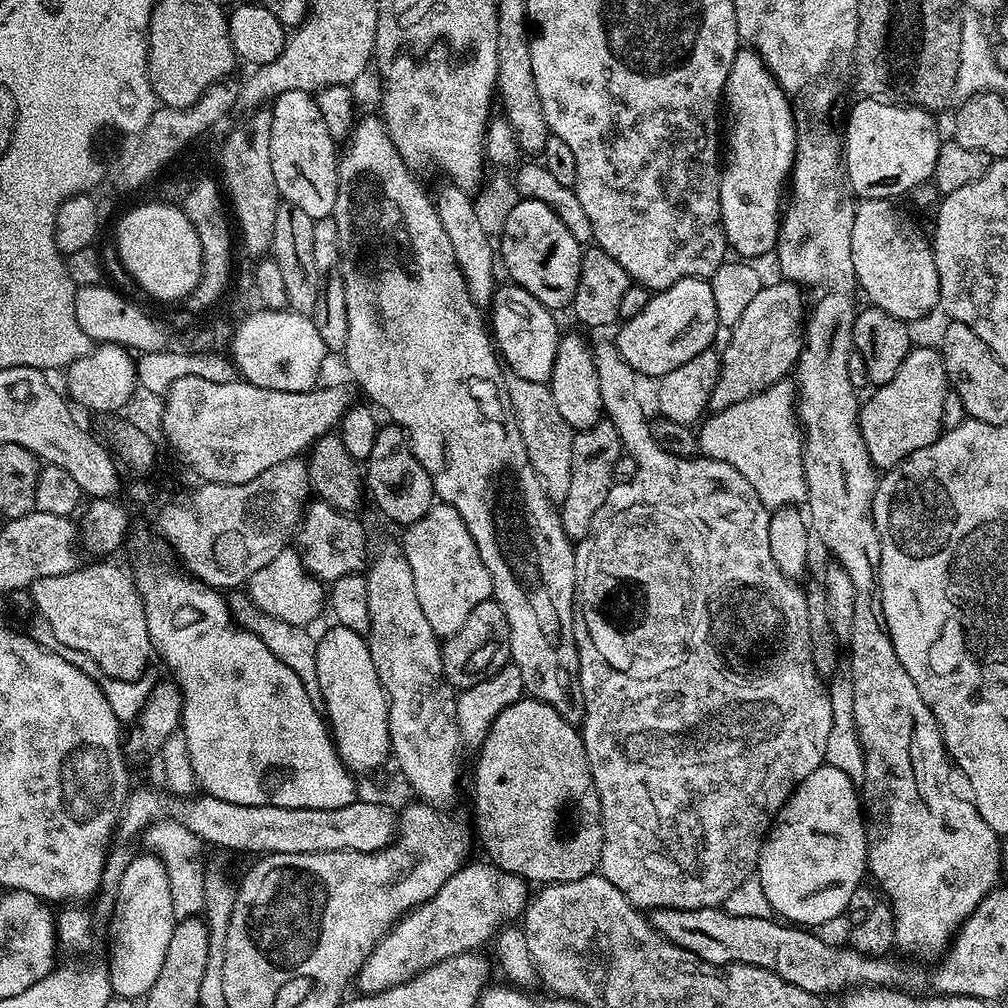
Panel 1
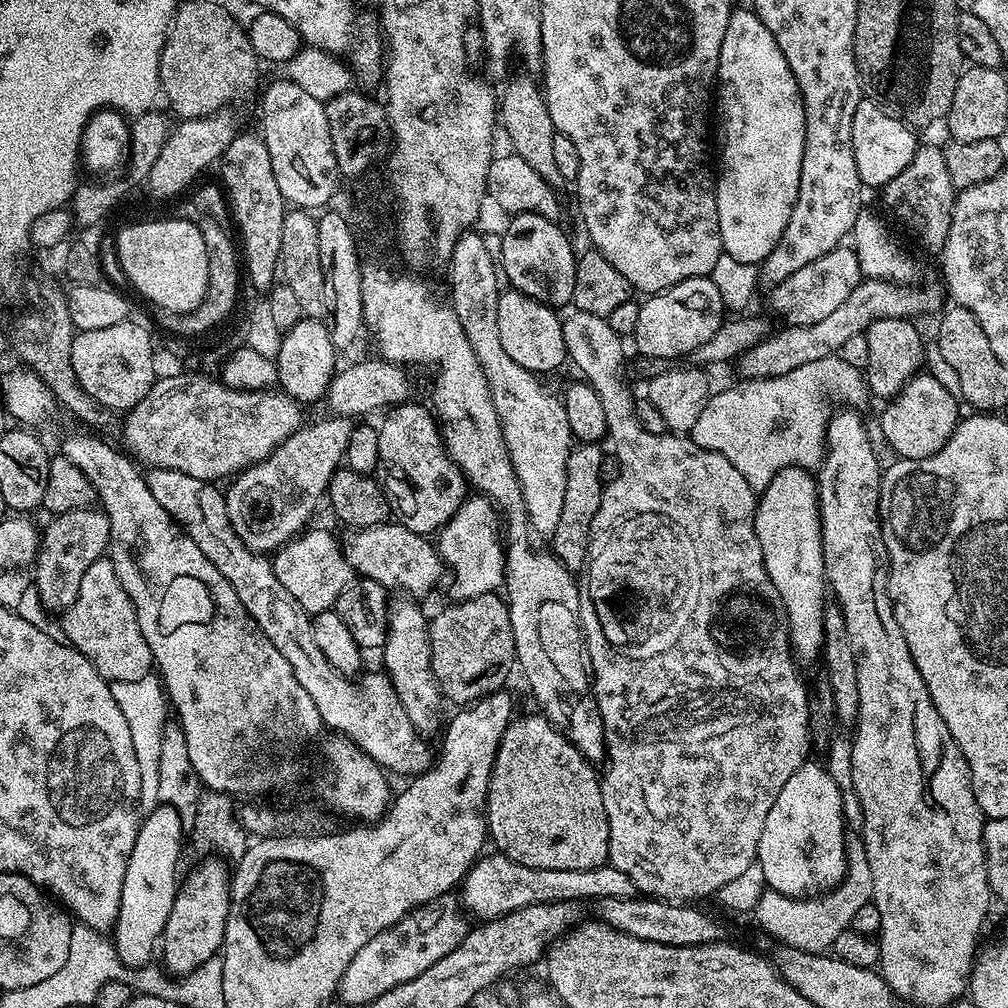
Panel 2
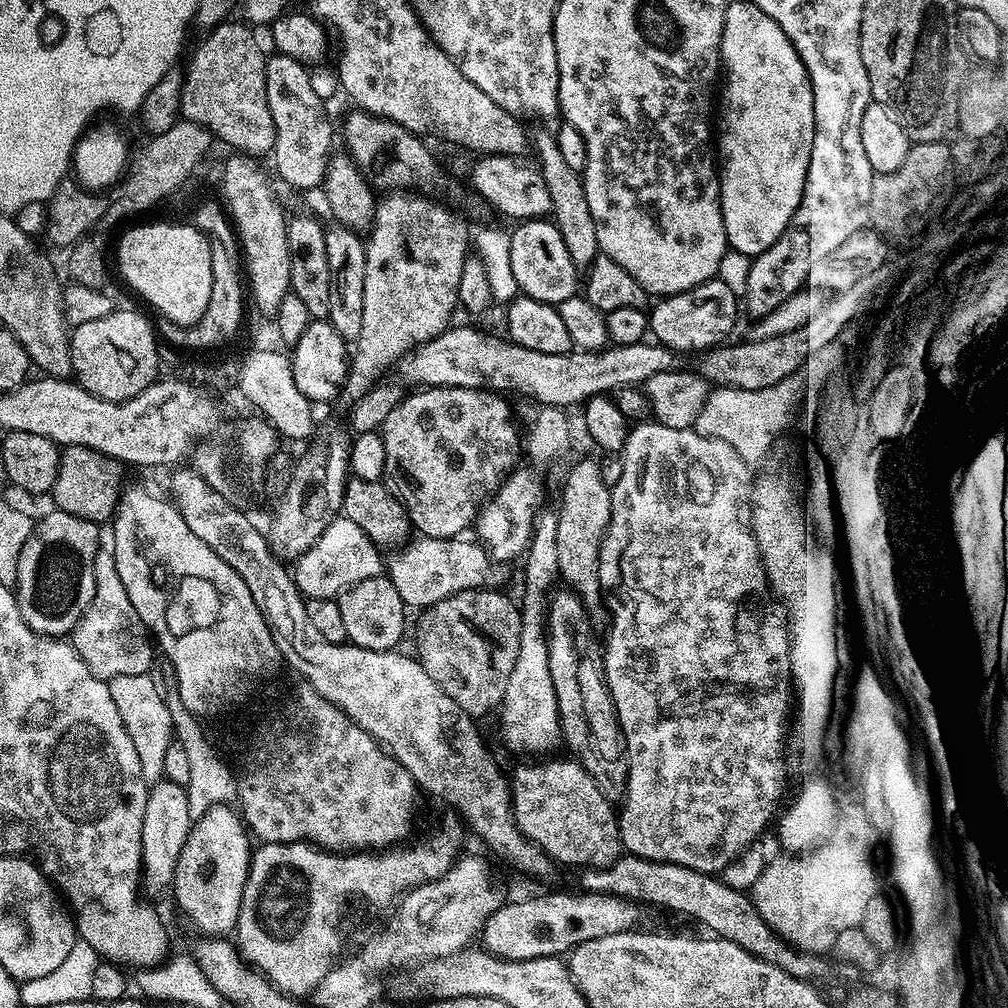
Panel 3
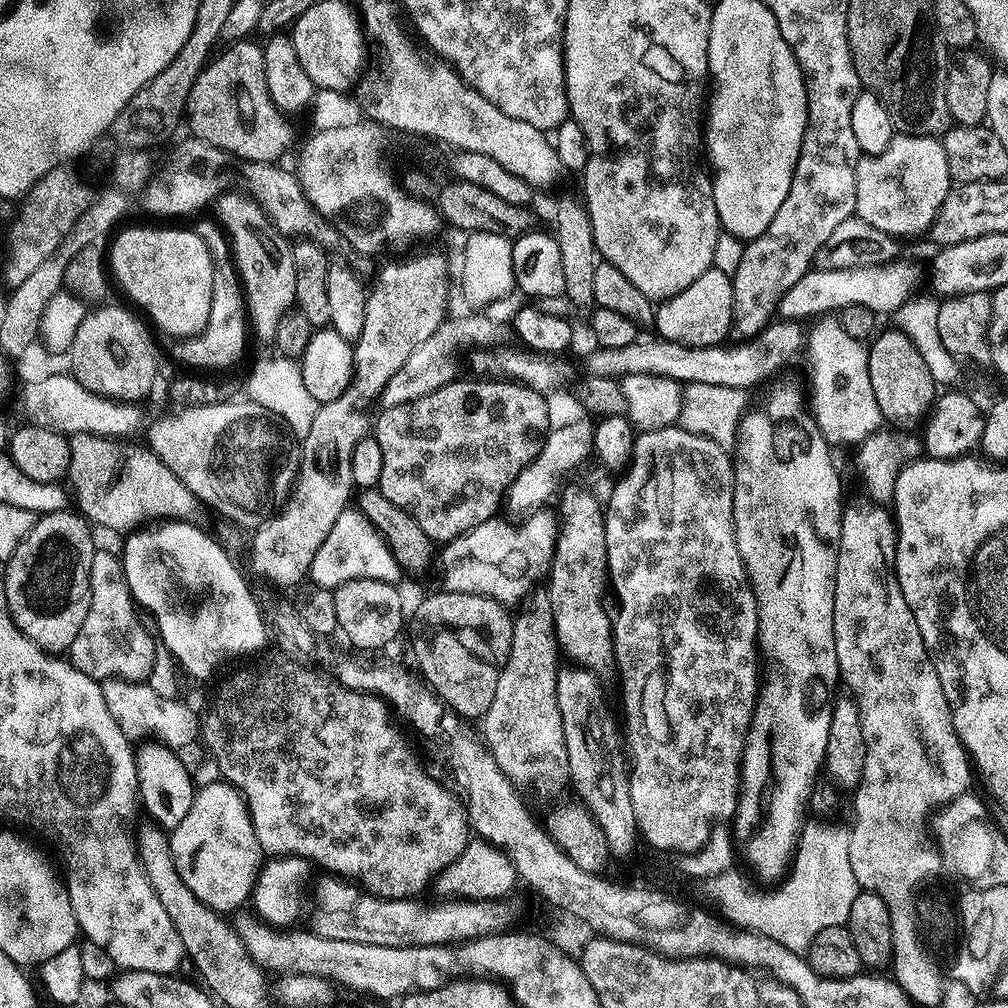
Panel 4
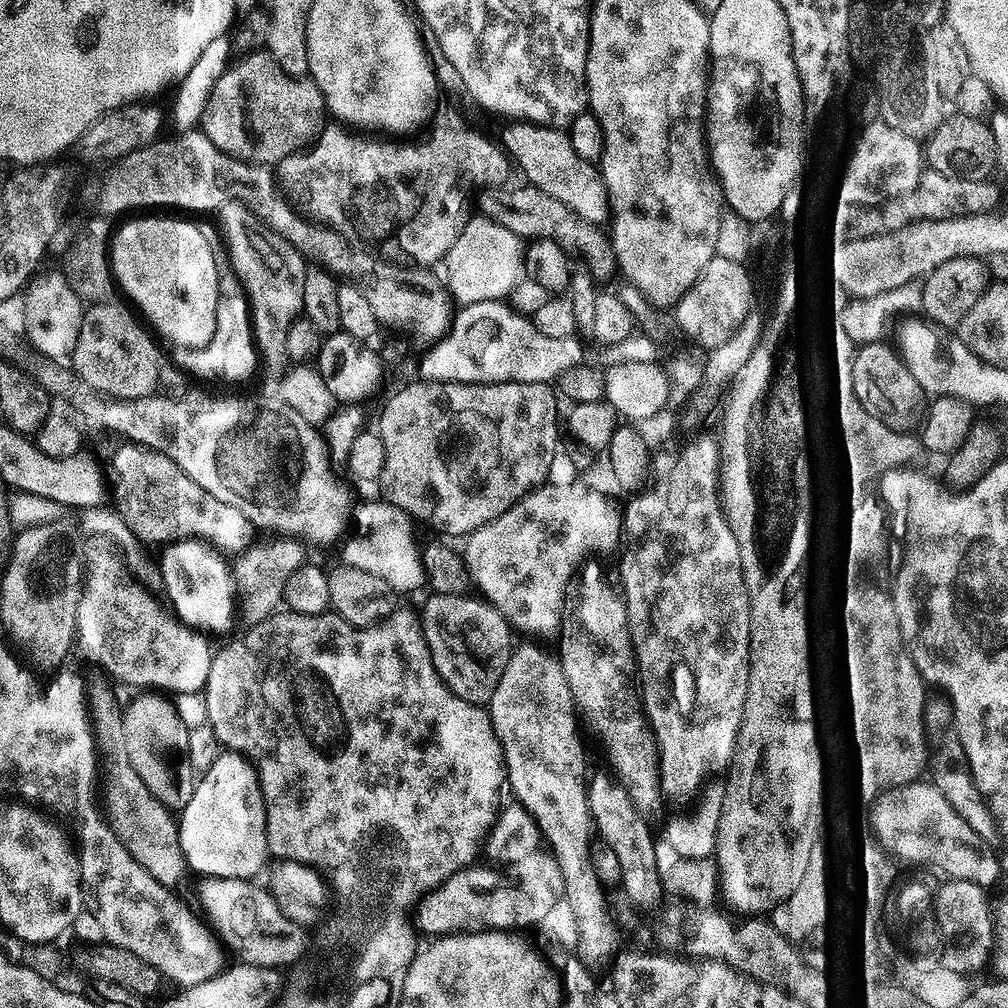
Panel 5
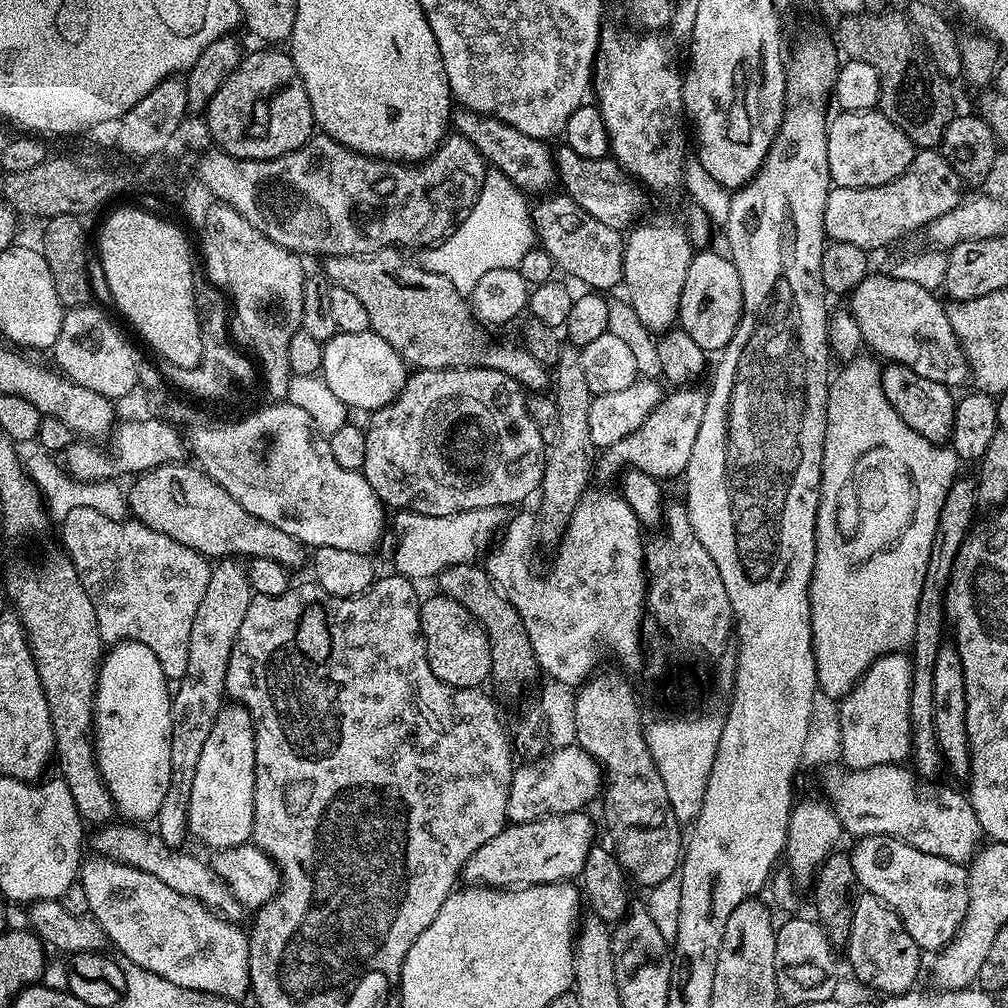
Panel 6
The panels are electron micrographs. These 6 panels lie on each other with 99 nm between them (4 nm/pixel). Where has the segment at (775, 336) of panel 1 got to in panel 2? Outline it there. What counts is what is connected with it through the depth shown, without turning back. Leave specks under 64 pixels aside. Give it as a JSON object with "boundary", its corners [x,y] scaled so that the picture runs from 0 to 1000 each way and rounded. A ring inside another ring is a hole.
{"boundary":[[[834,244],[796,264],[796,268],[791,268],[789,272],[784,272],[784,276],[769,283],[765,287],[766,306],[778,316],[779,322],[810,320],[826,311],[854,279],[855,271],[848,246]]]}

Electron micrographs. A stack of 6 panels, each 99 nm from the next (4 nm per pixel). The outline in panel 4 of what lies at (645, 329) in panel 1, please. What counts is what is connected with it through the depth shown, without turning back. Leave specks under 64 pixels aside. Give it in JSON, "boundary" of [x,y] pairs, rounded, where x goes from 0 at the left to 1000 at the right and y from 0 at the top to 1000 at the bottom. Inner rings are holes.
{"boundary":[[[708,265],[699,268],[692,280],[685,280],[677,292],[651,306],[650,332],[654,336],[677,340],[683,344],[717,342],[722,337],[722,328],[727,325],[726,275]]]}

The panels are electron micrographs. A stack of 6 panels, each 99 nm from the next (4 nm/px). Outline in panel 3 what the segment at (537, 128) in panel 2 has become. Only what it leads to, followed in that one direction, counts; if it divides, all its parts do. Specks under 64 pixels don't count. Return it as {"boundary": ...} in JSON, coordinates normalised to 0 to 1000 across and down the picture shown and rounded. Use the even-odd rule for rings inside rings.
{"boundary":[[[529,130],[526,135],[526,147],[527,150],[528,147],[532,150],[533,161],[531,162],[538,173],[538,181],[542,181],[542,188],[546,191],[548,201],[546,217],[552,223],[554,232],[558,232],[558,240],[562,240],[562,248],[565,250],[565,256],[572,267],[582,267],[588,256],[595,250],[595,241],[593,228],[585,212],[585,203],[581,201],[579,176],[576,172],[565,169],[565,165],[562,165],[562,160],[554,150],[551,134],[547,130],[532,132]]]}

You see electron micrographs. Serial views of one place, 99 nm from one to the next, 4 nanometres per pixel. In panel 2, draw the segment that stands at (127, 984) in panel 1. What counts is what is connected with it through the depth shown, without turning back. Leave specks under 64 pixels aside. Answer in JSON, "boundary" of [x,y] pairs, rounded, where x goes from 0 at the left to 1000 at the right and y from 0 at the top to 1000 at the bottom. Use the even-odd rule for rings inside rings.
{"boundary":[[[155,800],[151,807],[142,811],[139,822],[133,835],[133,843],[127,849],[125,871],[119,884],[119,908],[115,910],[113,918],[113,938],[116,950],[128,961],[140,960],[152,950],[151,943],[156,943],[157,934],[162,930],[163,920],[169,911],[169,903],[173,899],[177,869],[175,873],[175,860],[179,857],[179,840],[184,839],[185,822],[178,808],[171,801]]]}

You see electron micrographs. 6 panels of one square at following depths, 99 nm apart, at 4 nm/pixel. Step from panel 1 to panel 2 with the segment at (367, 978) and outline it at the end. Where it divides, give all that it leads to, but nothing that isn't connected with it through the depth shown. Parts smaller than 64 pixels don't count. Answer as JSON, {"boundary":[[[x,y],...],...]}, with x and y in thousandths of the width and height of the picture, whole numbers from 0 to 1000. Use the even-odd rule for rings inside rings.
{"boundary":[[[499,847],[477,848],[458,874],[460,891],[458,897],[473,909],[473,914],[493,913],[503,905],[521,901],[527,897],[549,897],[550,895],[594,895],[610,889],[625,889],[629,875],[617,863],[606,859],[589,863],[538,863],[515,857]]]}

